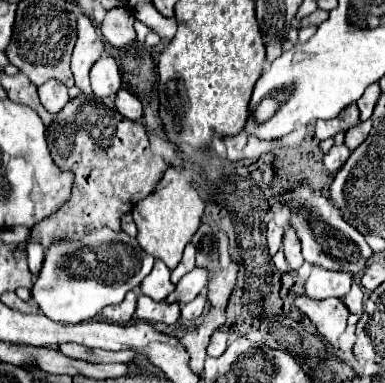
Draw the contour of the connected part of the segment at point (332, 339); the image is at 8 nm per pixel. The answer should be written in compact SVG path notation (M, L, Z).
M299 295L295 299L295 305L311 319L319 335L325 337L333 349L339 349L339 337L345 333L347 317L349 317L347 305L341 299L315 301L307 295Z

